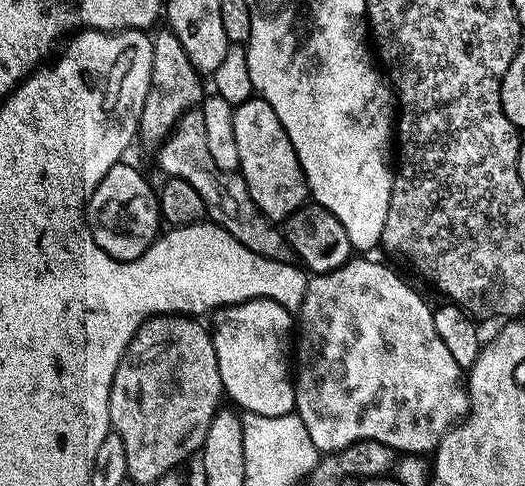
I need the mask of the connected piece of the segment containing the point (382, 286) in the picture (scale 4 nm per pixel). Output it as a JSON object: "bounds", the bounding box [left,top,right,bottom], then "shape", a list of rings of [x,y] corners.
{"bounds":[293,258,469,454],"shape":[[[352,258],[337,270],[320,272],[312,275],[307,281],[305,302],[301,302],[297,313],[297,371],[293,376],[295,412],[301,418],[301,422],[305,422],[305,430],[309,430],[309,438],[313,438],[313,446],[317,446],[321,454],[340,452],[362,440],[381,442],[399,454],[434,453],[441,438],[445,438],[445,434],[460,423],[469,411],[464,369],[459,368],[457,362],[453,362],[445,342],[441,342],[441,337],[437,335],[437,326],[433,326],[432,305],[427,305],[393,269],[367,259],[371,258]]]}

